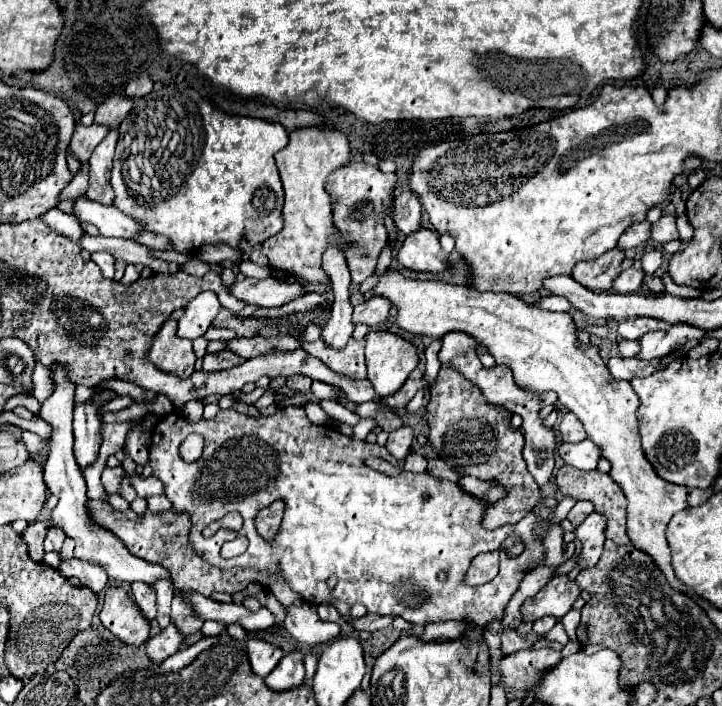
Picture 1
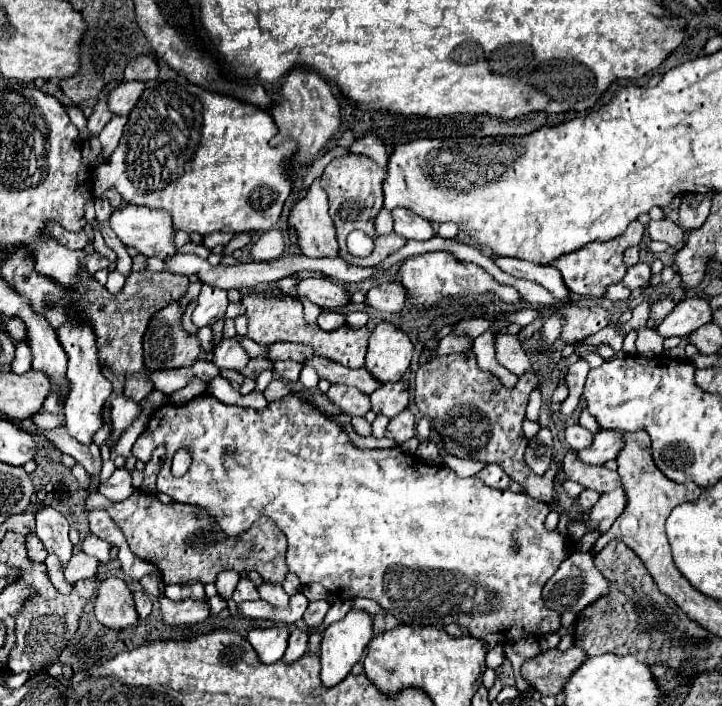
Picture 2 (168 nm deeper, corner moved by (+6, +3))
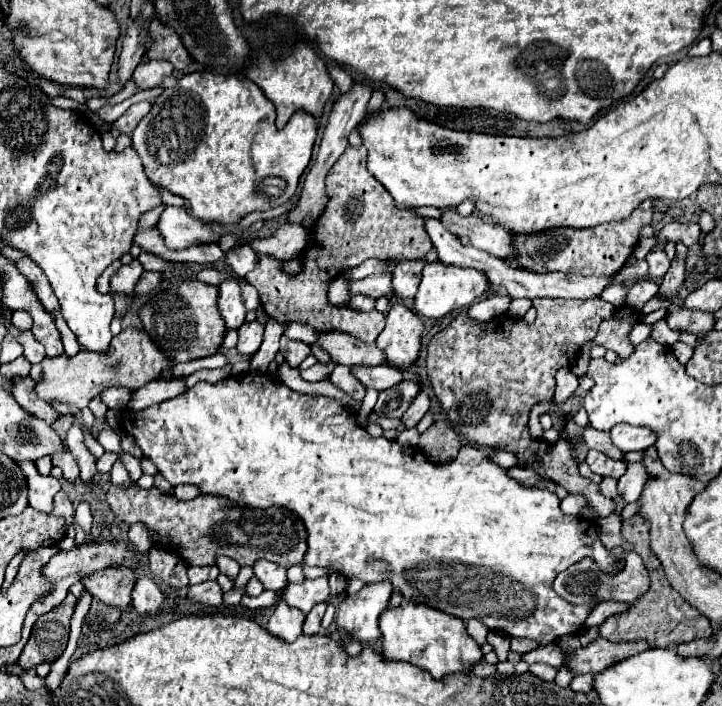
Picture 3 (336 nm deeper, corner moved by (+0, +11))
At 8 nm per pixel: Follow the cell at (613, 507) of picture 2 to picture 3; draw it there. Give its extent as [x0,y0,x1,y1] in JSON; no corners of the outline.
[617,463,647,505]

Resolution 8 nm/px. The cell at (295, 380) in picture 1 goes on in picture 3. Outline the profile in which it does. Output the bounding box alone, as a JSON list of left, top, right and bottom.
[279,337,311,369]

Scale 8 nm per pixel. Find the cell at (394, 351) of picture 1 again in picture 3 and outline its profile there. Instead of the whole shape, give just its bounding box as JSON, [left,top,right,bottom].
[377,303,423,369]

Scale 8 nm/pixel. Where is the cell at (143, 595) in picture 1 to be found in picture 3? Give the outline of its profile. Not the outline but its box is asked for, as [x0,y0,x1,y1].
[133,577,163,613]

